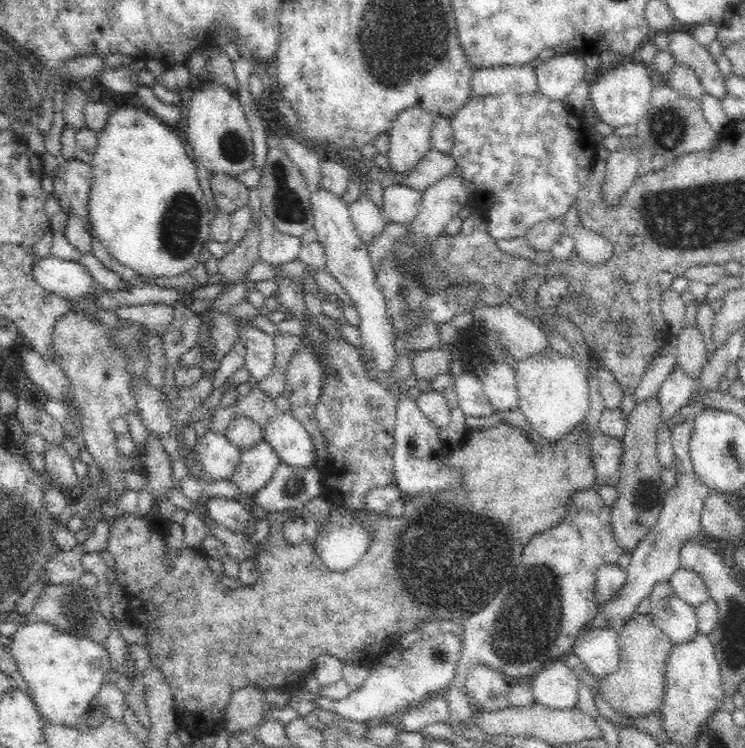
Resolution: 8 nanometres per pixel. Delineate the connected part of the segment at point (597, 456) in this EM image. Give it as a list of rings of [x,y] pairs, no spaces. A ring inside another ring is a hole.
[[[599,430],[595,432],[589,447],[596,467],[596,485],[613,486],[617,488],[620,482],[620,468],[625,456],[625,445],[616,437],[604,435]]]

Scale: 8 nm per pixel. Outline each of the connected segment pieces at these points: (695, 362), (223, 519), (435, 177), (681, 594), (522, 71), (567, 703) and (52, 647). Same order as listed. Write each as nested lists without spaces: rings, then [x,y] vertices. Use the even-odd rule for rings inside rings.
[[[685,327],[677,338],[677,365],[686,377],[698,381],[709,358],[703,336],[700,330]]]
[[[211,497],[206,502],[206,508],[211,518],[232,532],[244,533],[252,520],[250,511],[240,501],[231,498]]]
[[[432,149],[426,154],[426,158],[406,176],[407,186],[423,193],[428,186],[452,176],[456,172],[456,166],[456,161],[449,153]]]
[[[681,565],[678,570],[675,570],[669,581],[676,595],[690,606],[698,606],[710,598],[704,579],[698,571],[690,567]]]
[[[534,63],[520,66],[482,68],[471,76],[471,96],[489,94],[533,93],[537,91]]]
[[[565,659],[552,661],[530,679],[536,703],[550,709],[572,708],[580,687]]]
[[[40,620],[22,626],[11,639],[10,653],[16,670],[43,718],[64,728],[81,726],[82,716],[102,687],[104,676],[111,670],[105,643],[94,642],[89,636],[70,636]]]

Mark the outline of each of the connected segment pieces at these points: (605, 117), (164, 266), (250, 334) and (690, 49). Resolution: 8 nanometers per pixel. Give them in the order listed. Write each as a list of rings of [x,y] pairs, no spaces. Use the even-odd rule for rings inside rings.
[[[631,63],[620,68],[604,69],[590,86],[589,96],[594,101],[599,120],[604,124],[615,128],[638,125],[648,113],[650,96],[657,83],[657,77],[651,72],[651,68],[643,63]]]
[[[134,106],[112,112],[108,126],[99,133],[91,167],[93,176],[87,222],[93,237],[120,266],[138,272],[144,278],[170,280],[184,276],[204,260],[204,248],[210,240],[210,215],[196,175],[196,162],[188,147],[184,148],[184,142],[172,130],[168,130],[158,117]]]
[[[234,317],[236,335],[244,345],[245,368],[250,371],[252,380],[256,384],[266,381],[274,370],[274,340],[270,334],[265,334],[260,328],[252,324],[252,318]]]
[[[678,28],[671,32],[671,38],[673,41],[668,50],[674,53],[676,64],[690,65],[698,73],[704,90],[708,94],[712,94],[720,100],[726,98],[729,95],[728,87],[726,87],[727,76],[720,70],[715,55],[708,51],[708,47],[702,46],[694,40],[692,35],[688,35]]]

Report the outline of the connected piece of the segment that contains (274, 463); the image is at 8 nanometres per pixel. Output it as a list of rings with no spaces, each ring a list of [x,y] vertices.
[[[259,442],[251,450],[240,451],[240,460],[230,480],[243,494],[256,494],[266,486],[281,464],[266,442]]]

